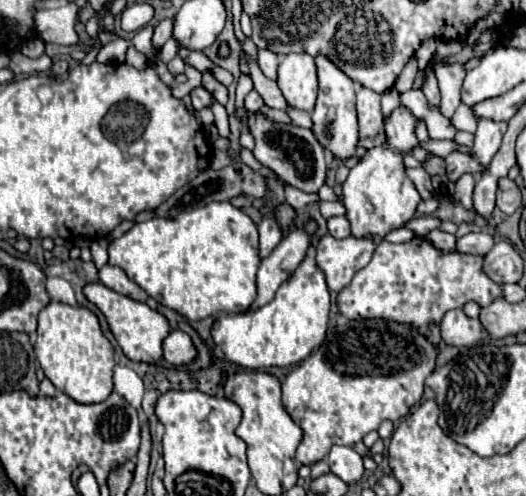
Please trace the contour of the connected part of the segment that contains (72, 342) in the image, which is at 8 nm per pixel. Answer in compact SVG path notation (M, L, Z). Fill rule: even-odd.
M50 302L38 314L38 338L36 358L46 378L64 394L80 404L102 402L110 396L112 372L114 372L114 348L100 328L98 316L84 306L68 306L62 302Z

